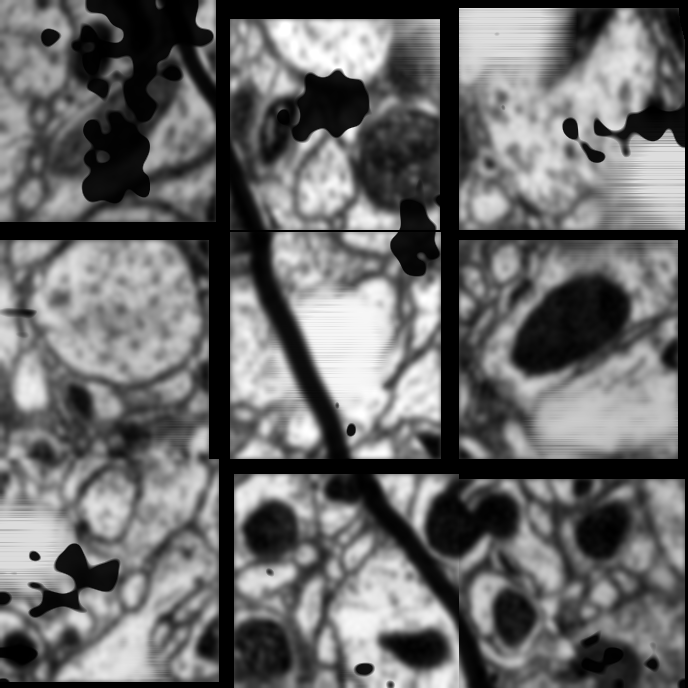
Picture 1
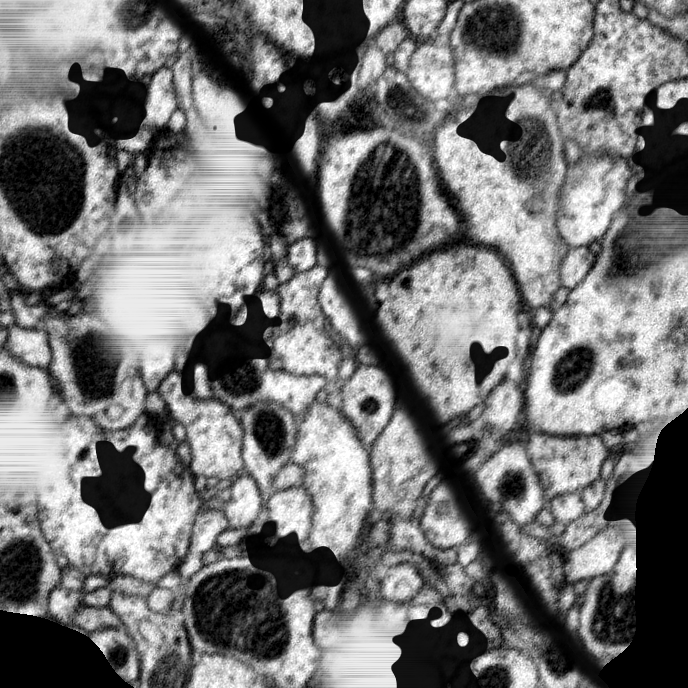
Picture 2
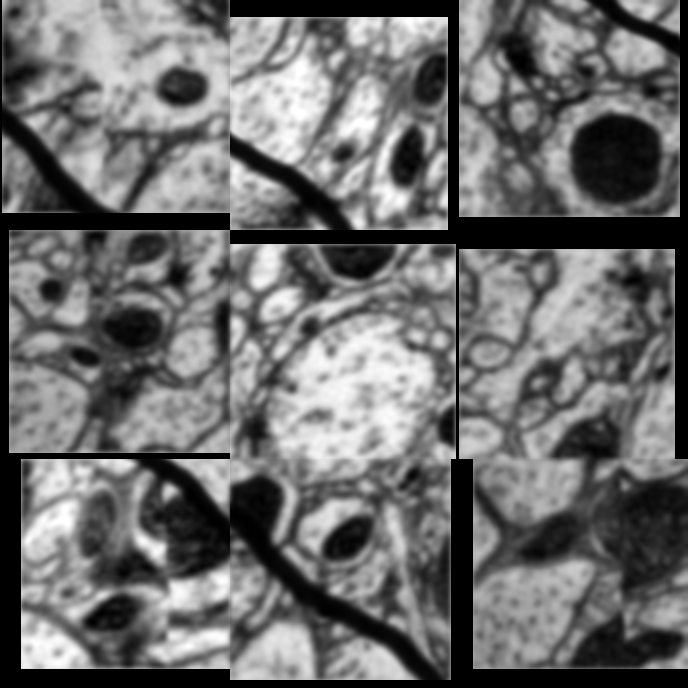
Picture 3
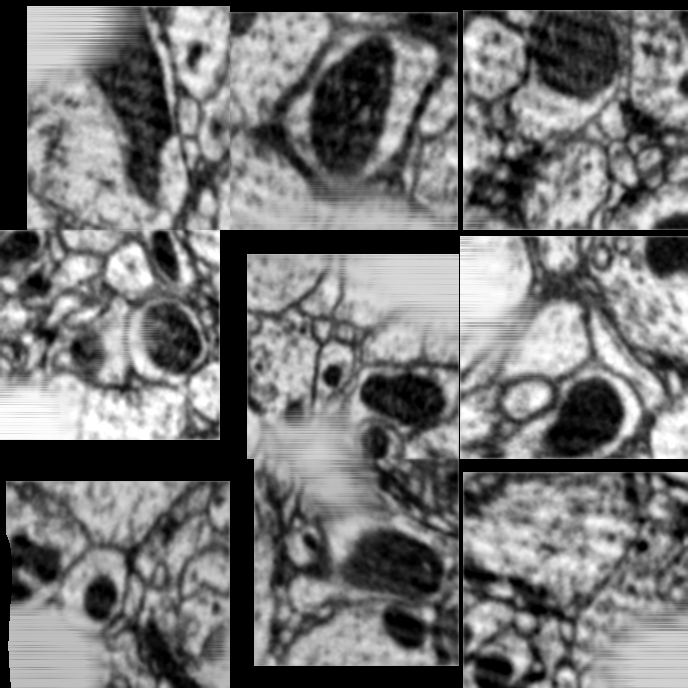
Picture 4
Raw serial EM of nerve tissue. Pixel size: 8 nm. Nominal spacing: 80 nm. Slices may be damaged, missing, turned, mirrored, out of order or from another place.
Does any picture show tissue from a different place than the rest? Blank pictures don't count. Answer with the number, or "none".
none

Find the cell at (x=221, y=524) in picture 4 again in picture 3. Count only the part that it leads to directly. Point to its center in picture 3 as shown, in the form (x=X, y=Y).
(x=489, y=353)

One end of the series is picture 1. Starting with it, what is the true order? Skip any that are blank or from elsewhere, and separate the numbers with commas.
1, 3, 2, 4

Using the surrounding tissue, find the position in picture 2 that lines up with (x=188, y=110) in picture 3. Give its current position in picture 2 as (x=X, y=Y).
(x=546, y=367)

